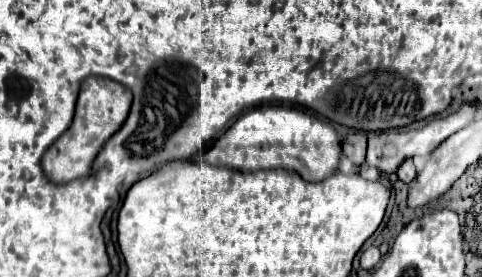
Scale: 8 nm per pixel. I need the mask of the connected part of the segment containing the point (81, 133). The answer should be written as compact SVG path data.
M87 77L81 83L75 117L71 127L45 151L43 155L43 171L53 183L69 183L79 177L87 177L91 173L91 165L99 151L103 149L105 141L121 129L123 121L127 119L129 107L131 107L131 91L123 87L121 83L105 77Z

